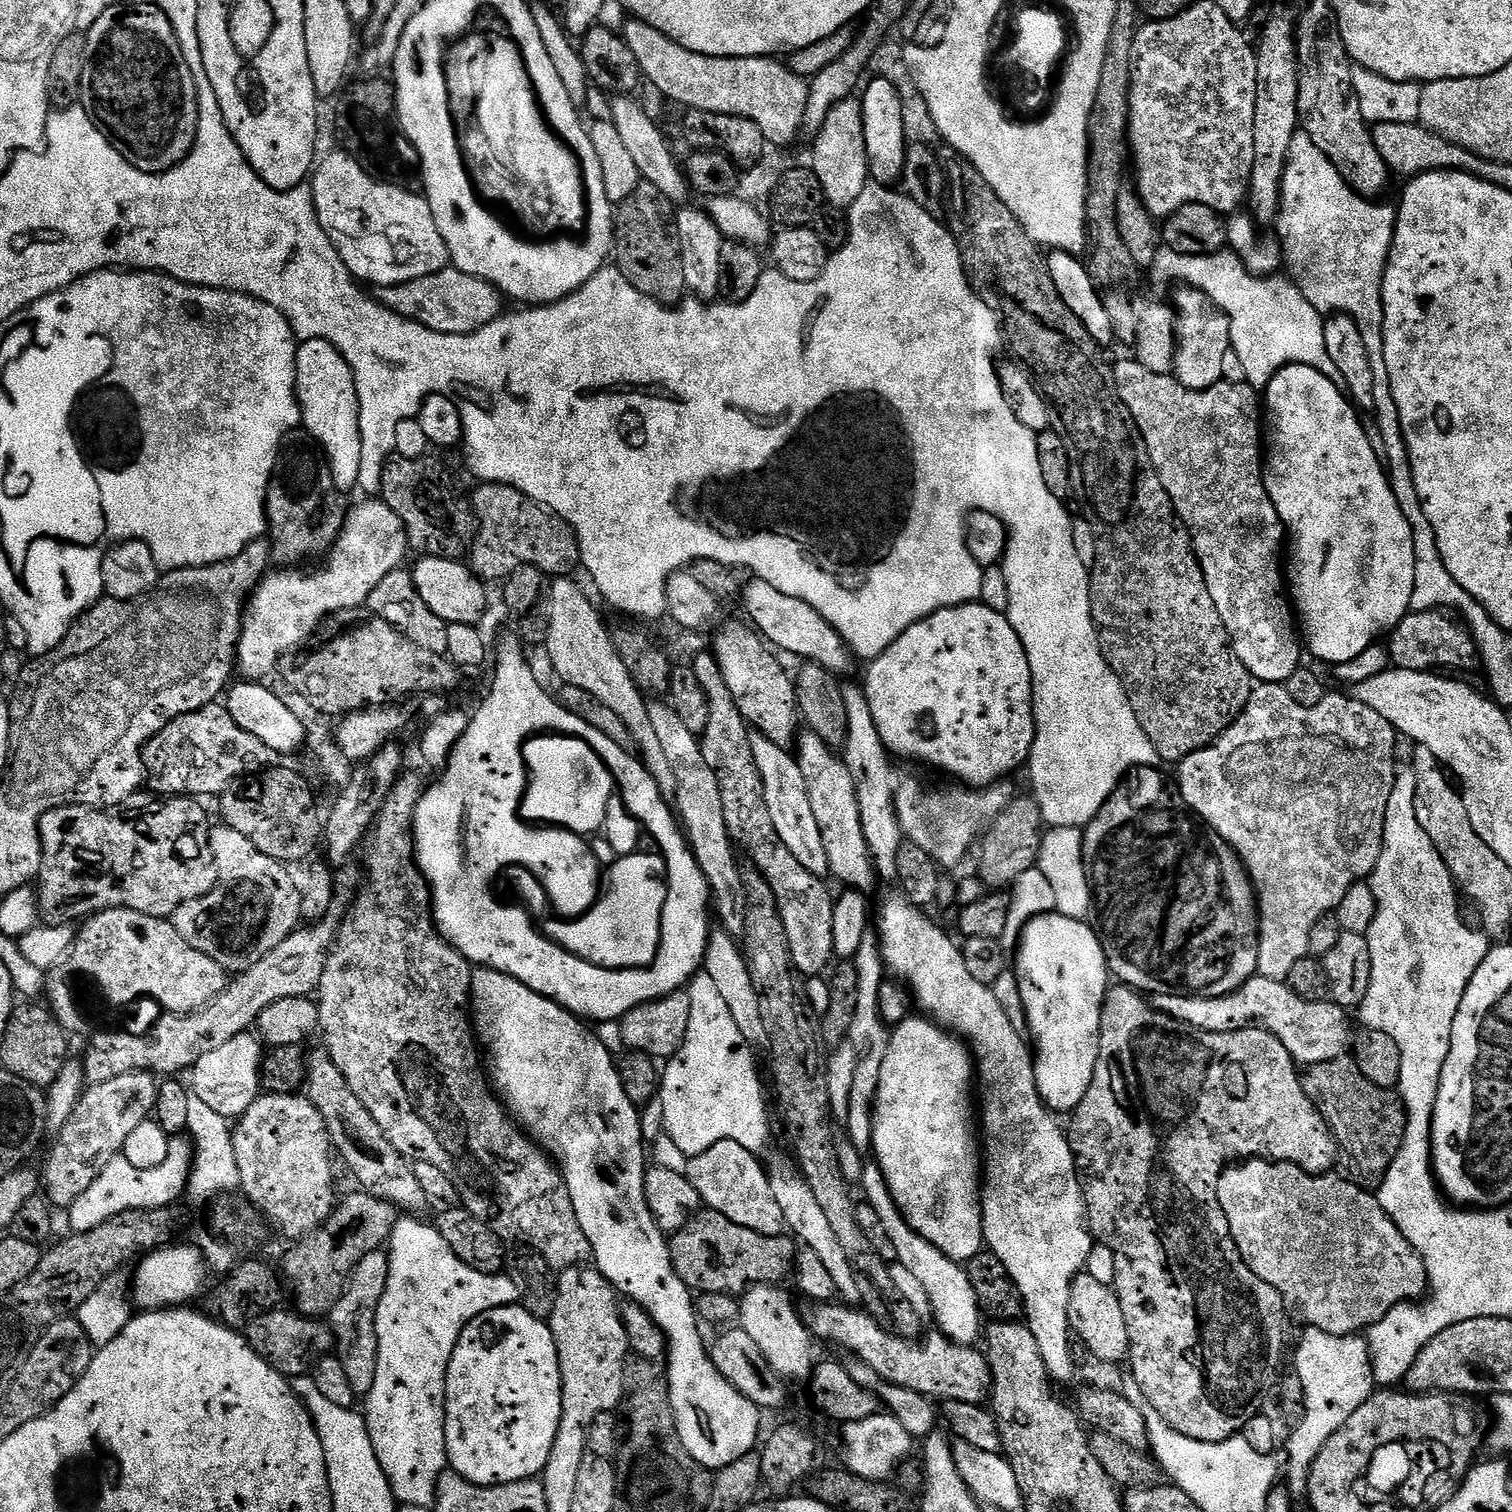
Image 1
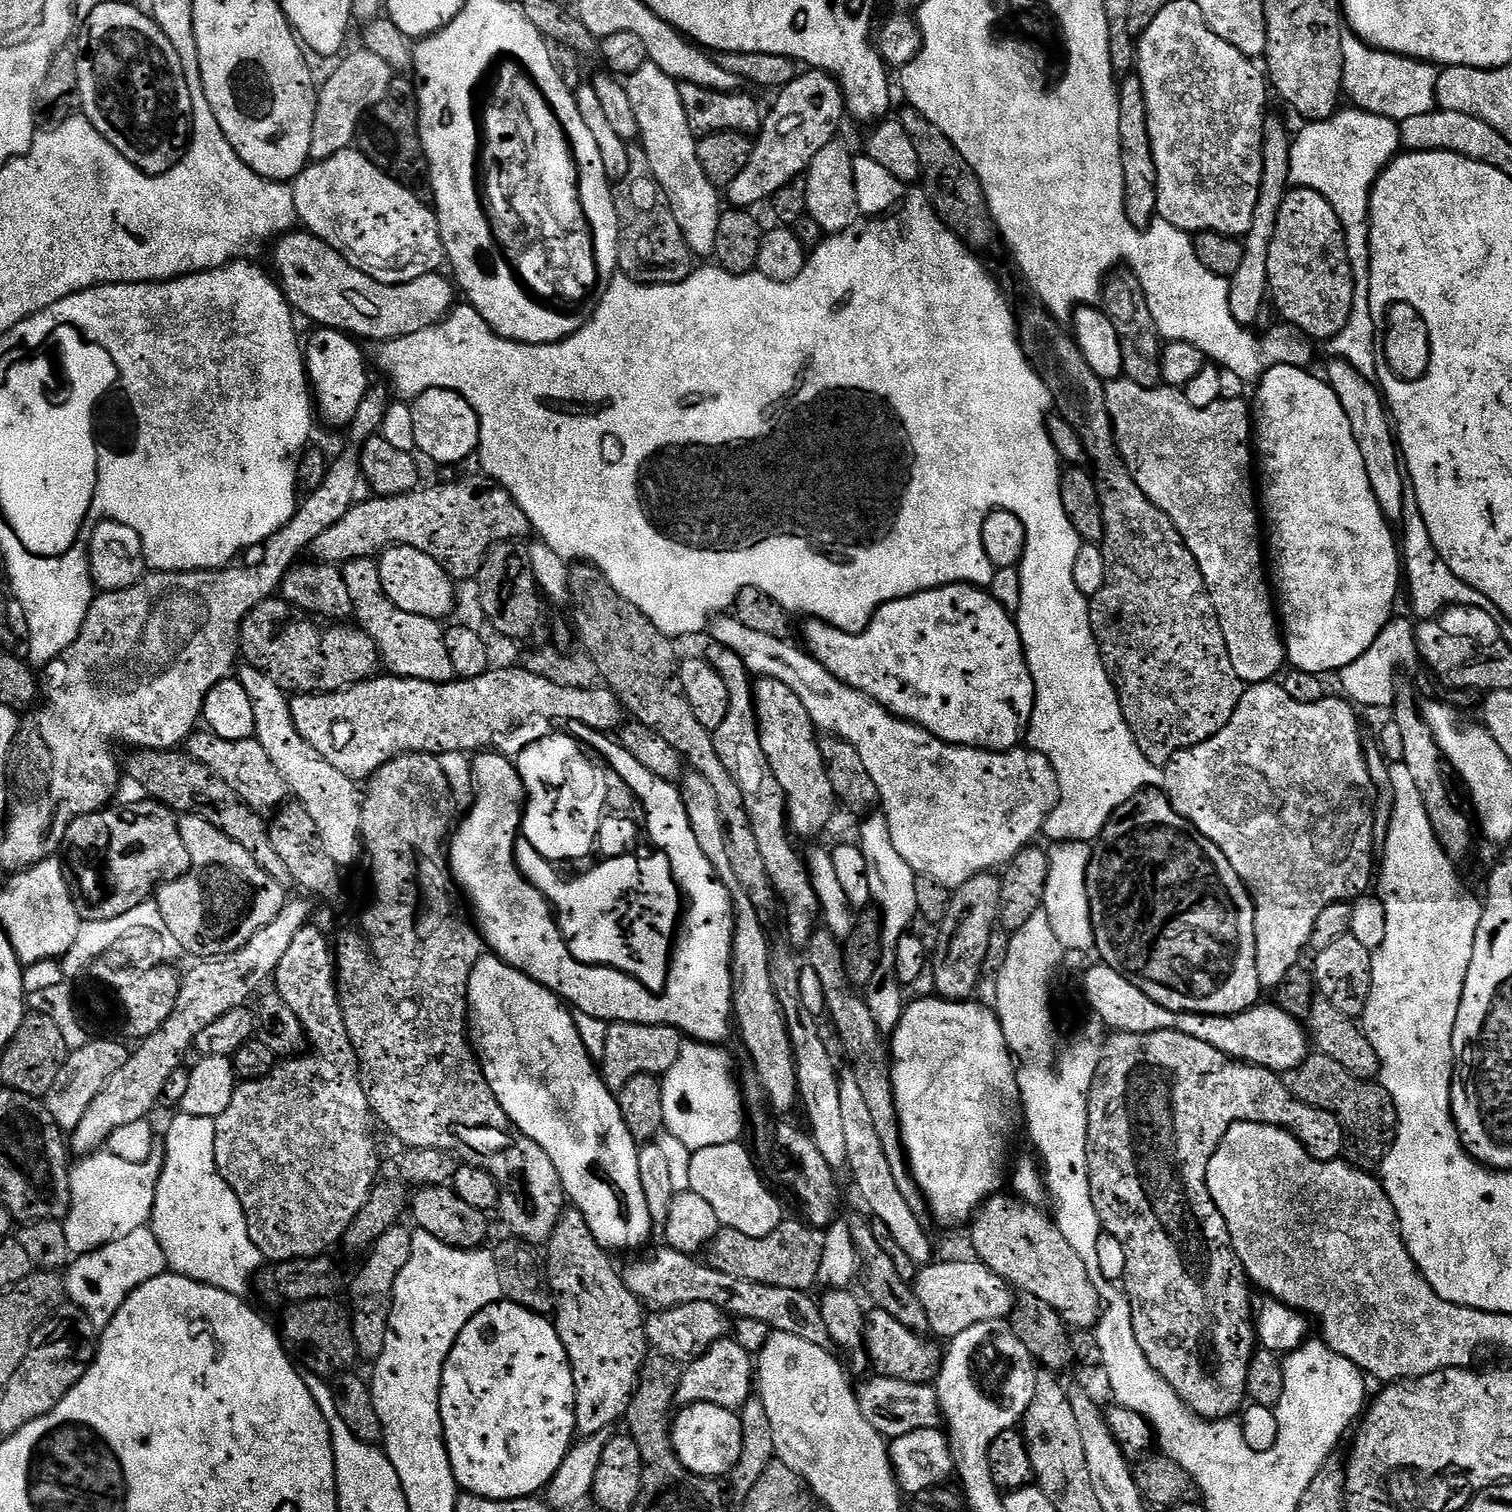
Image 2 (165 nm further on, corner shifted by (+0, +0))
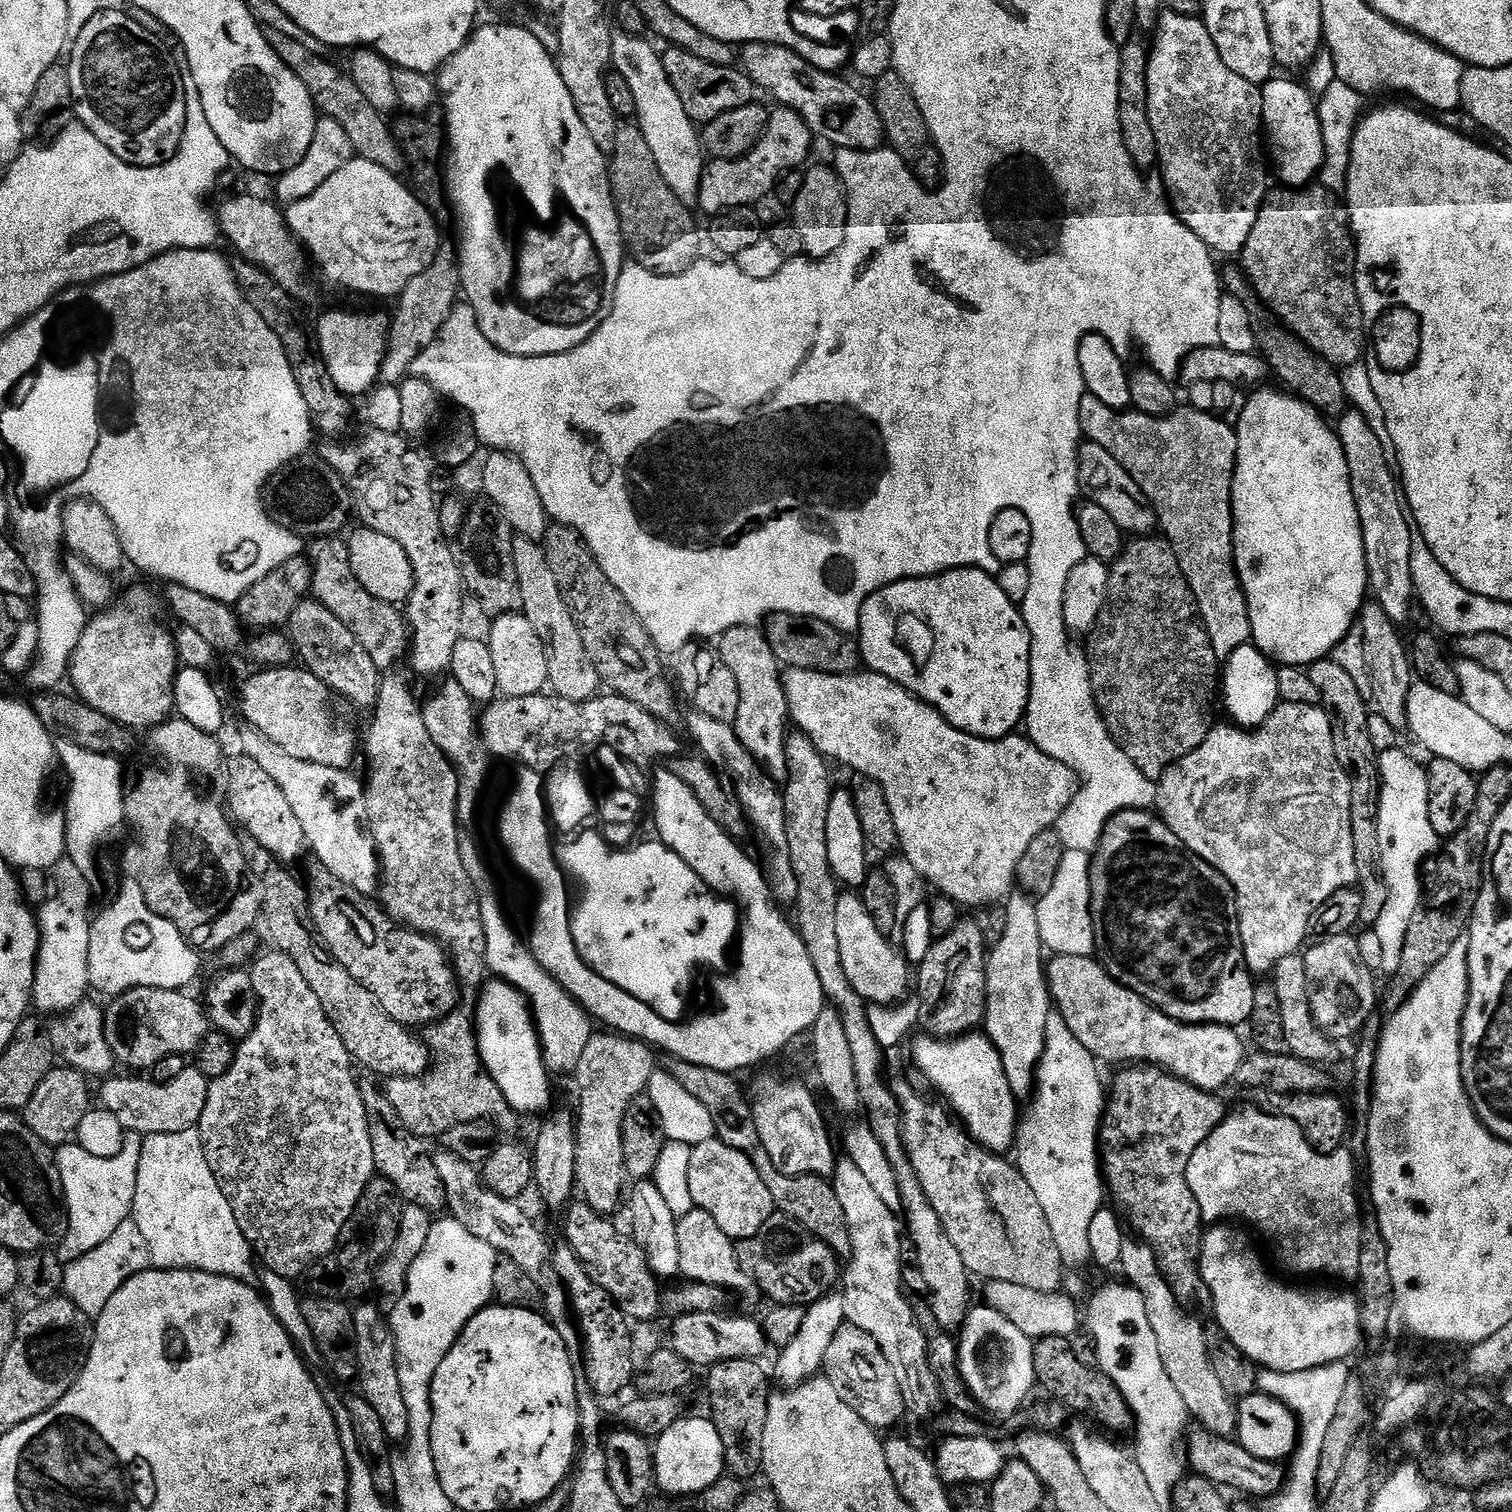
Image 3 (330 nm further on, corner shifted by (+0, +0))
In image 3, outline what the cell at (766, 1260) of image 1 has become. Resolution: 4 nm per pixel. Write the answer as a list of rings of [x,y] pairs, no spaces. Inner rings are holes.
[[[787,1218],[773,1223],[763,1238],[742,1240],[736,1244],[740,1269],[752,1279],[776,1304],[809,1306],[837,1287],[842,1276],[842,1264],[837,1253],[817,1236],[811,1236],[801,1224]],[[776,1224],[776,1225],[775,1225]],[[768,1236],[768,1237],[767,1237]],[[765,1239],[765,1240],[764,1240]],[[836,1284],[836,1286],[835,1286]]]

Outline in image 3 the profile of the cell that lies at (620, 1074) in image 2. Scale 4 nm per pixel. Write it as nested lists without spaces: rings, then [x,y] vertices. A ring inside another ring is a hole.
[[[608,1034],[612,1036],[592,1036],[588,1040],[588,1045],[580,1052],[580,1061],[576,1064],[576,1088],[580,1091],[580,1109],[575,1109],[574,1119],[576,1122],[576,1187],[583,1203],[588,1207],[601,1214],[612,1214],[621,1207],[622,1194],[620,1191],[624,1188],[624,1180],[626,1181],[626,1173],[624,1170],[624,1155],[622,1154],[622,1122],[626,1118],[626,1110],[630,1106],[630,1102],[634,1102],[634,1098],[645,1095],[649,1082],[652,1081],[652,1073],[657,1071],[658,1064],[652,1055],[653,1049],[645,1044],[642,1040],[633,1040],[632,1037],[623,1034]]]

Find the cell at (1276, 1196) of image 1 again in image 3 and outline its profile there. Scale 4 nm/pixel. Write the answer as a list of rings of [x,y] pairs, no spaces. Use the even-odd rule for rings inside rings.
[[[1249,1106],[1241,1112],[1229,1111],[1222,1123],[1208,1135],[1206,1142],[1194,1150],[1186,1178],[1205,1225],[1245,1220],[1276,1247],[1281,1262],[1290,1271],[1300,1276],[1333,1276],[1336,1280],[1356,1282],[1364,1229],[1360,1196],[1356,1193],[1356,1164],[1357,1157],[1347,1147],[1330,1154],[1316,1152],[1293,1120],[1272,1116],[1261,1108]]]

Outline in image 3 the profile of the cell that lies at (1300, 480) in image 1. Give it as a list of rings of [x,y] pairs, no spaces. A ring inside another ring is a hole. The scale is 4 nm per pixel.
[[[1256,390],[1249,395],[1253,396],[1245,402],[1244,409],[1242,404],[1239,409],[1240,421],[1235,421],[1234,424],[1238,438],[1238,454],[1232,479],[1232,559],[1236,562],[1240,589],[1244,592],[1250,614],[1251,643],[1277,665],[1307,666],[1315,660],[1331,657],[1333,650],[1346,639],[1349,632],[1353,631],[1360,609],[1366,603],[1370,589],[1366,550],[1362,542],[1362,526],[1358,518],[1358,506],[1354,502],[1354,490],[1350,486],[1350,470],[1346,466],[1346,454],[1342,450],[1342,442],[1336,435],[1333,425],[1320,413],[1315,412],[1310,405],[1303,400],[1297,400],[1287,391],[1260,391],[1264,390]]]

